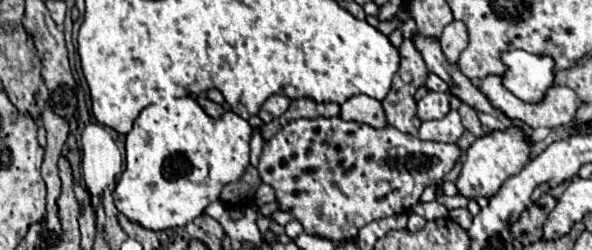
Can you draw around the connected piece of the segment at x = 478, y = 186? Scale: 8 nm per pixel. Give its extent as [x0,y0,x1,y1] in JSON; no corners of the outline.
[456,126,532,198]

